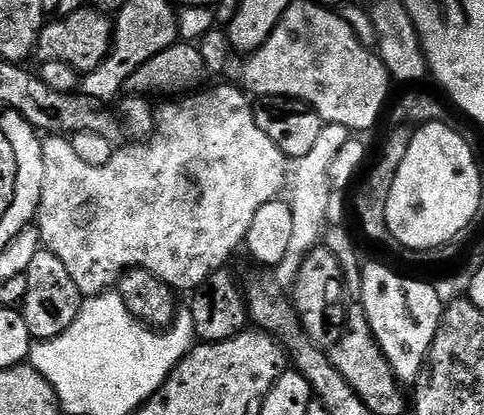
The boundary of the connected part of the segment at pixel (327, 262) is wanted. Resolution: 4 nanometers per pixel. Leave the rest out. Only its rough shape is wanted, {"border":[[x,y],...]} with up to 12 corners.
{"border":[[319,244],[292,301],[302,330],[330,352],[346,332],[342,265]]}

